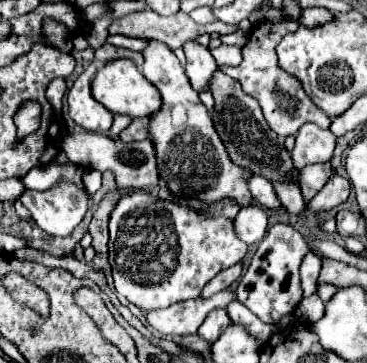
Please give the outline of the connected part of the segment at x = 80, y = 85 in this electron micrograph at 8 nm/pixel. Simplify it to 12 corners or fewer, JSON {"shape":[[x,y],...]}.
{"shape":[[91,64],[67,94],[69,116],[85,130],[109,134],[113,114],[91,94]]}

